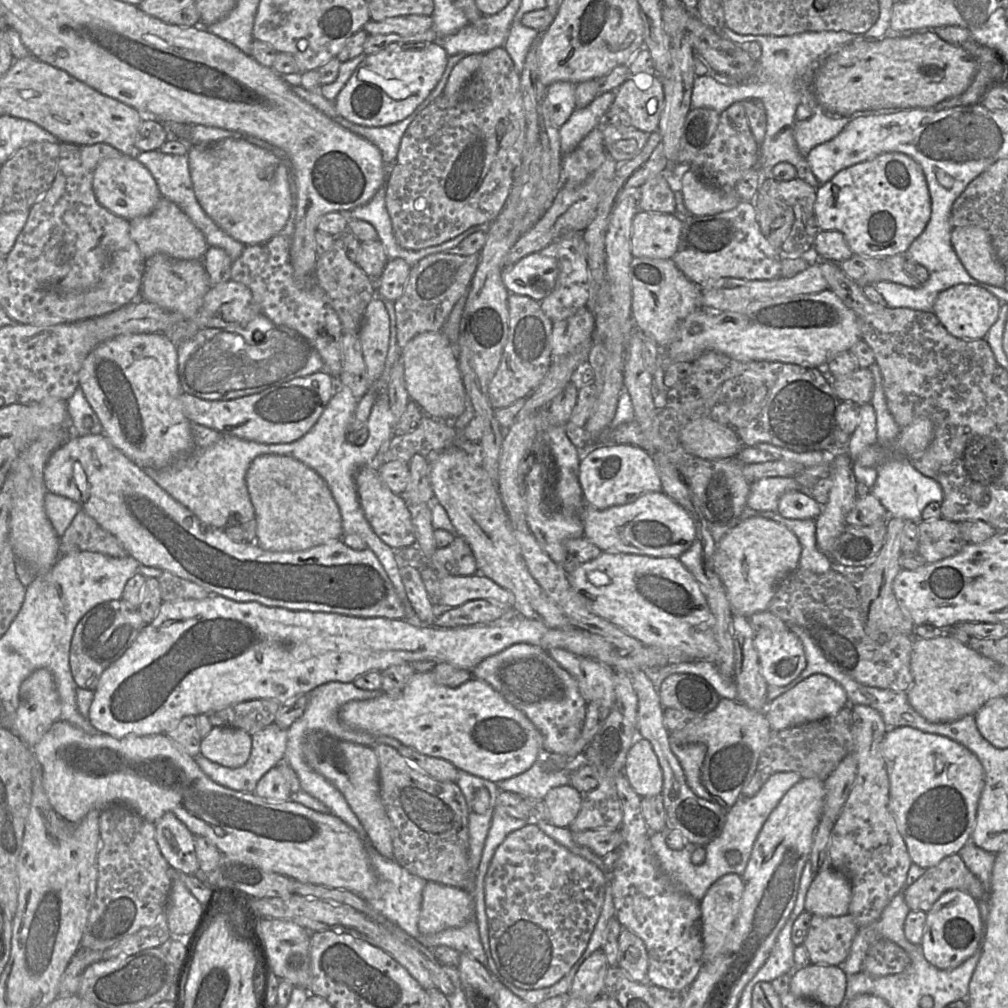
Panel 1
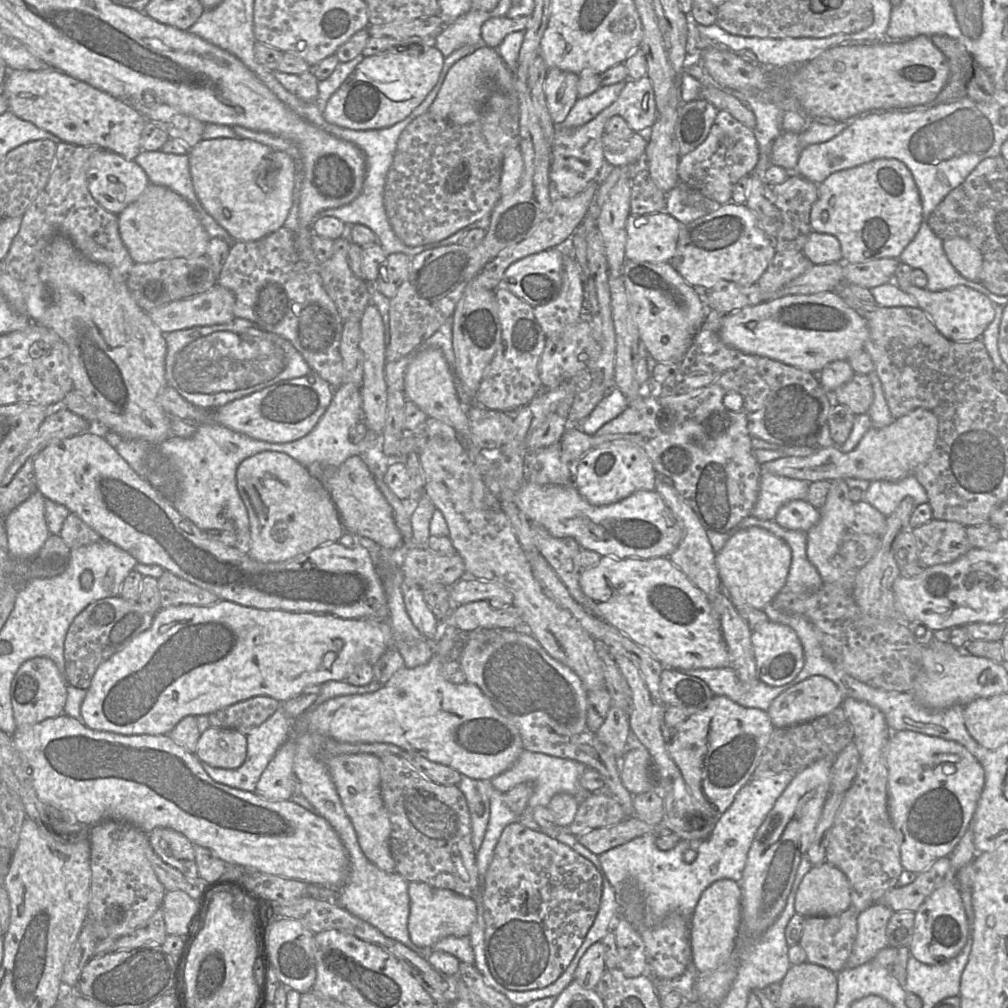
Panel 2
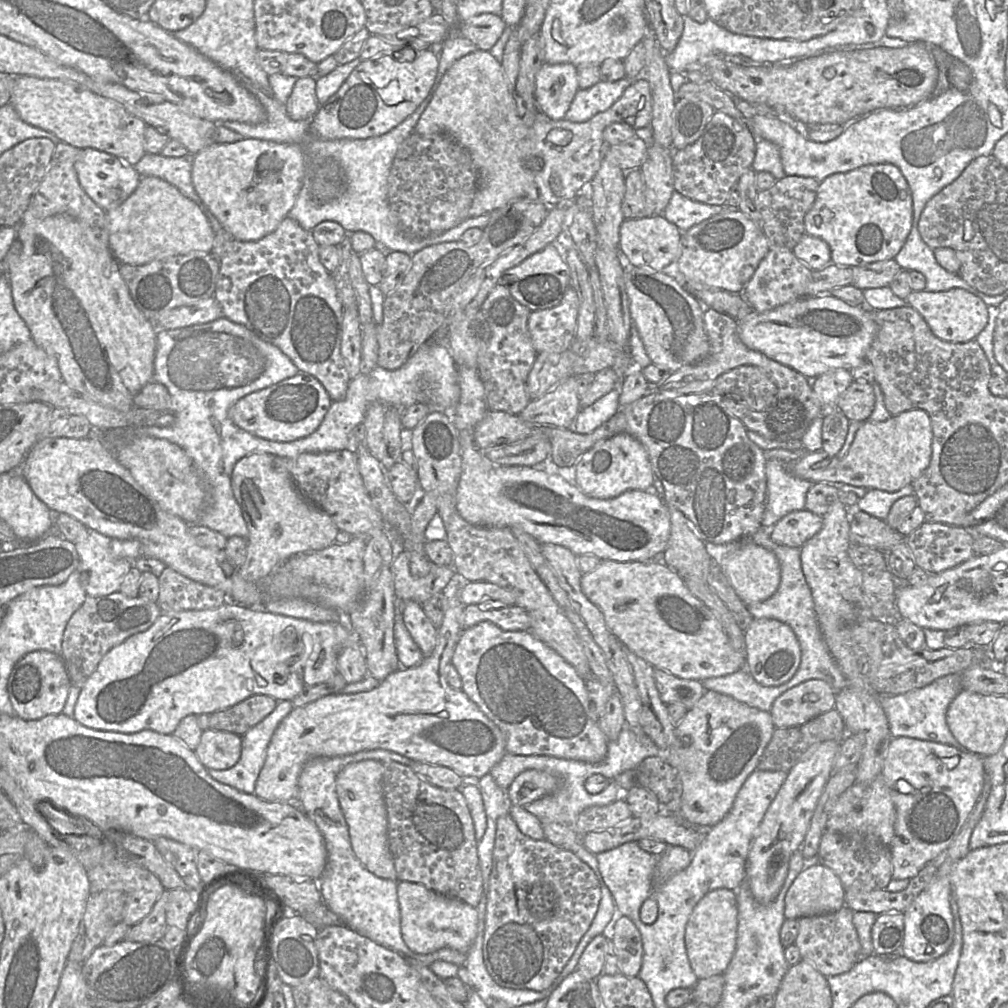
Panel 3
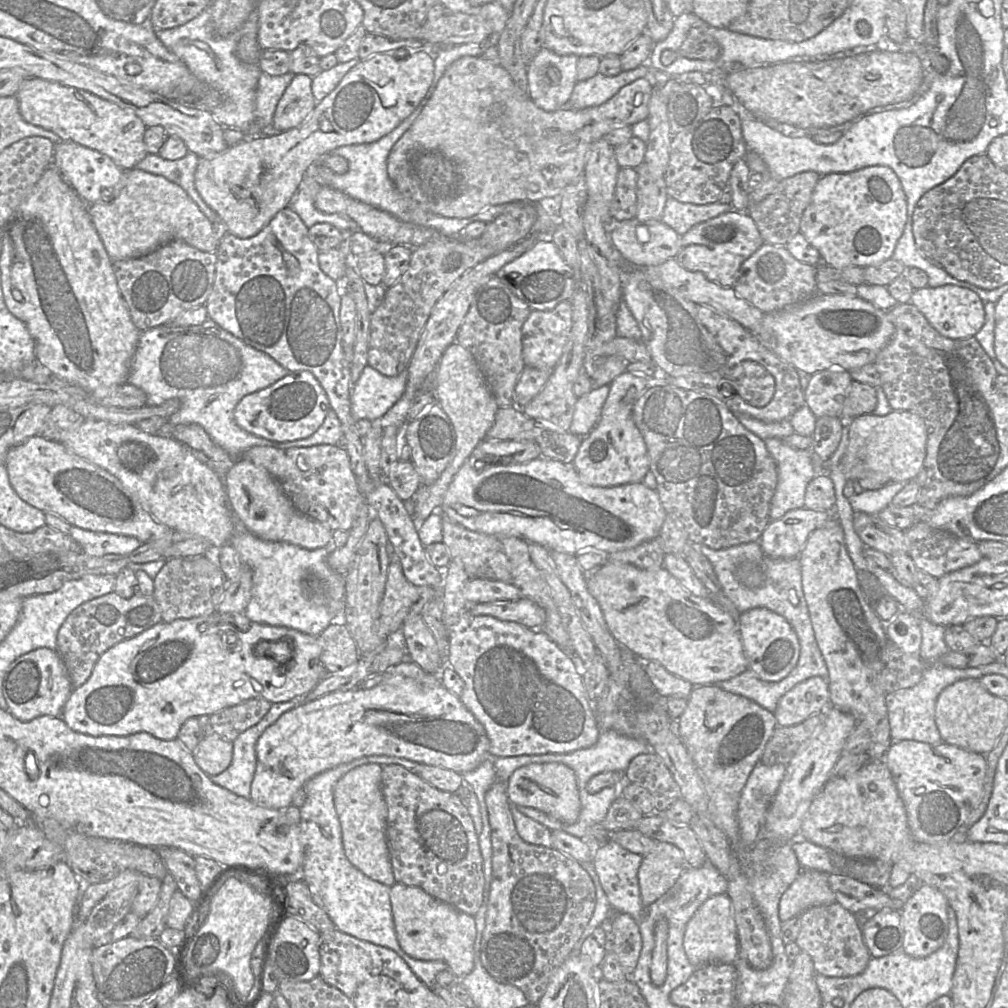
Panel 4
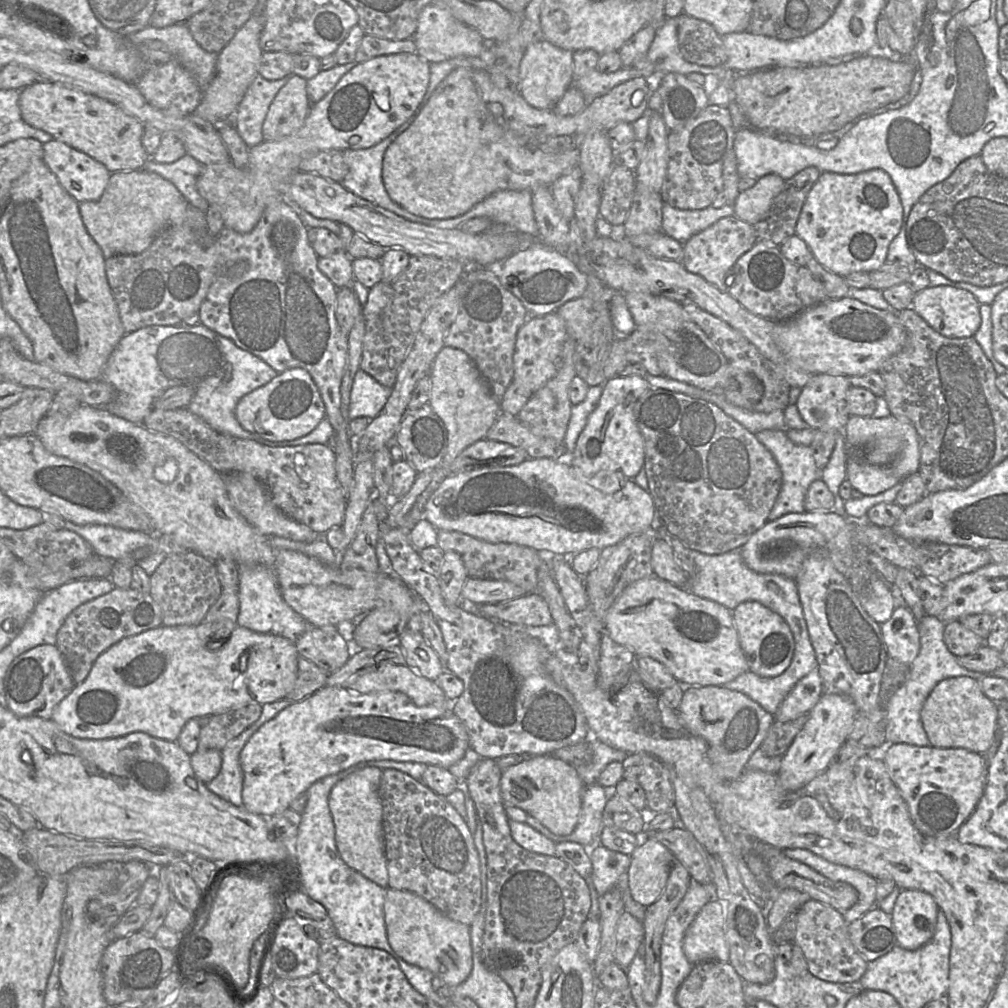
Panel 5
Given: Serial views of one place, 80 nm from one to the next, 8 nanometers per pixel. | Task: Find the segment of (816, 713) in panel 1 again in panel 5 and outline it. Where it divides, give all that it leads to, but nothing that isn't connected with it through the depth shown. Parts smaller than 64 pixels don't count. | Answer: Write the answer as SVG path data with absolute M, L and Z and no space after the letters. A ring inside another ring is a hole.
M815 668L791 689L774 714L775 720L787 722L808 714L823 693L819 670Z

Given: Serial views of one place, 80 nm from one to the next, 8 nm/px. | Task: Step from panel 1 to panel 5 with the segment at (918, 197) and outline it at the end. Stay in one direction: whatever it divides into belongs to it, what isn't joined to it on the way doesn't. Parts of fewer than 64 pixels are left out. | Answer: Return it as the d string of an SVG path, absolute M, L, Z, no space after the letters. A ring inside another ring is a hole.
M882 169L856 174L822 172L811 188L796 224L795 235L805 241L814 258L831 272L845 277L853 272L872 272L885 262L888 248L903 221L903 207L890 176Z

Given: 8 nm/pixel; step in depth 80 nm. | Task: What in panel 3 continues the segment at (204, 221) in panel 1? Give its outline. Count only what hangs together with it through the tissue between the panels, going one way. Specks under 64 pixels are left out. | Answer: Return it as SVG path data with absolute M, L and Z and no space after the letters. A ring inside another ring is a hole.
M189 152L181 157L165 157L160 153L145 153L133 167L141 177L154 176L161 178L194 201L209 220L215 233L222 227L194 189L191 177L193 160L194 155Z

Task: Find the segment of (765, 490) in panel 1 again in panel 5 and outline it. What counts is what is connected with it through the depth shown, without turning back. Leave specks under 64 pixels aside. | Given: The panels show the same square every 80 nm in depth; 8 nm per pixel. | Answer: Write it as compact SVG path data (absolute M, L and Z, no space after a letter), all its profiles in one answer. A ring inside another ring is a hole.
M763 430L755 434L757 440L773 455L782 473L781 488L775 504L768 515L773 521L788 513L805 512L805 496L810 484L820 477L813 454L809 446L791 442L782 430Z

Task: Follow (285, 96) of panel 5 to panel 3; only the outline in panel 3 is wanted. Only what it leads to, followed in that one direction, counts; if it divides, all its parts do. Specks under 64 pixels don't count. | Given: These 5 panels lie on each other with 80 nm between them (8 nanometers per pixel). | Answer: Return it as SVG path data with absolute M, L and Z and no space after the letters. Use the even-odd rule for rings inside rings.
M316 77L297 78L285 103L288 116L295 121L310 121L320 104L316 96Z

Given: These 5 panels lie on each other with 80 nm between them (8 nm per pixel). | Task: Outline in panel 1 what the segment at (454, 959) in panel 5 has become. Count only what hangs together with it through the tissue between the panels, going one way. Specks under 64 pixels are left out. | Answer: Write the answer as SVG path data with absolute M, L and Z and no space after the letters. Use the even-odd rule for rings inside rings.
M427 882L422 892L419 932L427 935L463 926L474 917L474 903L465 890Z

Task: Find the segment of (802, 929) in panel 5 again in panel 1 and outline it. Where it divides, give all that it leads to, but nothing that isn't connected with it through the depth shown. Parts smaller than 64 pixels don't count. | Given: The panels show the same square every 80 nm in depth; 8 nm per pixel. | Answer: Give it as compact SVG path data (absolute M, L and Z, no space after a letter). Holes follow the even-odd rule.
M849 914L843 916L812 915L803 945L811 964L838 966L847 957L858 926Z

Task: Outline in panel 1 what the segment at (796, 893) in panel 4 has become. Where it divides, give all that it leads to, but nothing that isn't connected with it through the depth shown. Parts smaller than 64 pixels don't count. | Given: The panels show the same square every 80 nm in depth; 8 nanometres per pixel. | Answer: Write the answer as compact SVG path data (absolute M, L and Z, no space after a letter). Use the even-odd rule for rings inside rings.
M828 868L815 874L805 898L804 911L818 916L848 914L851 886L839 871Z

